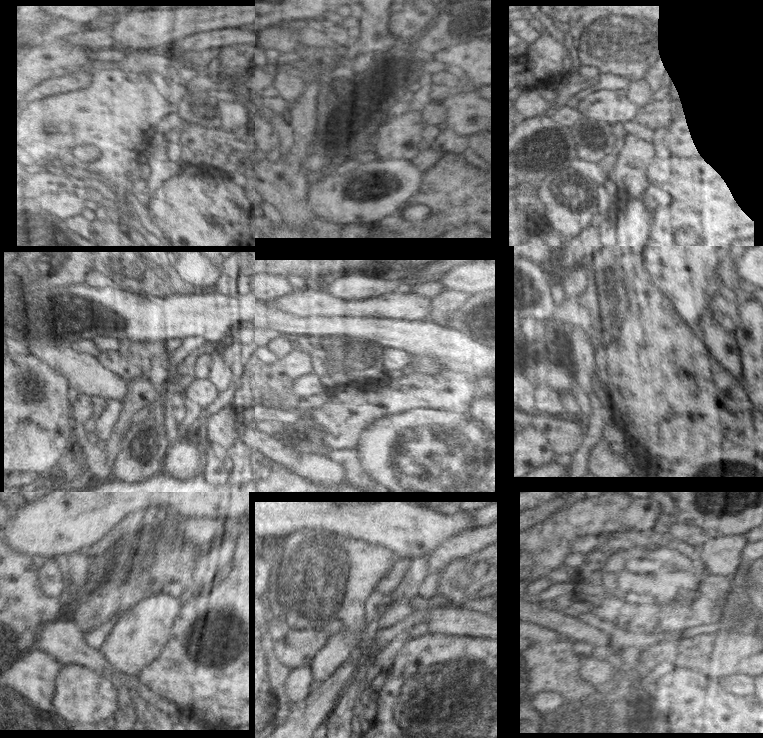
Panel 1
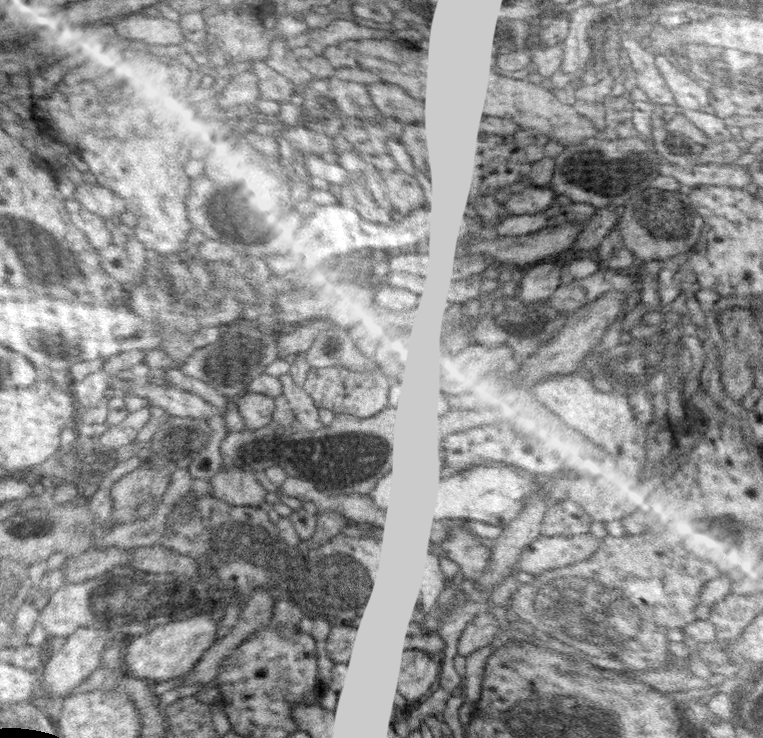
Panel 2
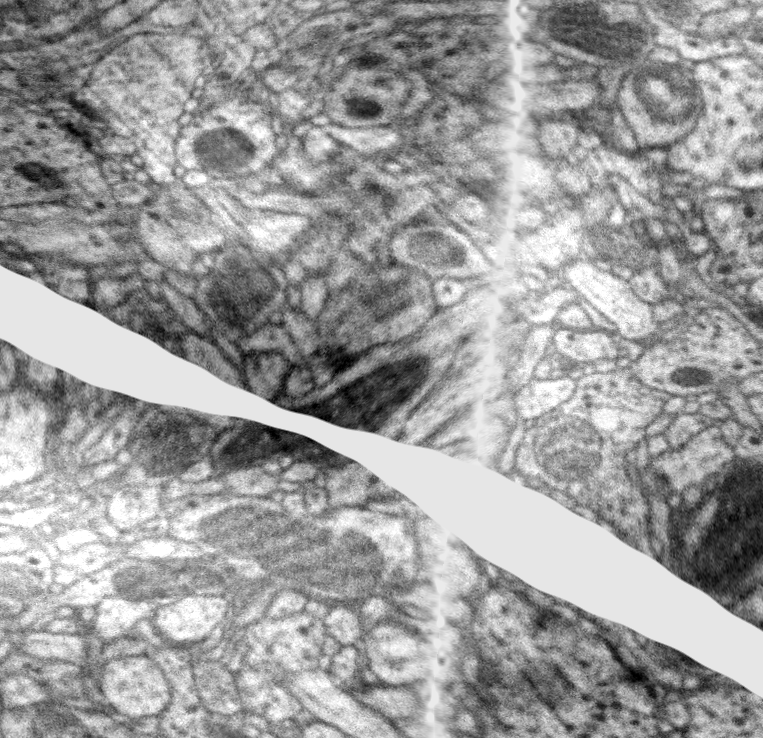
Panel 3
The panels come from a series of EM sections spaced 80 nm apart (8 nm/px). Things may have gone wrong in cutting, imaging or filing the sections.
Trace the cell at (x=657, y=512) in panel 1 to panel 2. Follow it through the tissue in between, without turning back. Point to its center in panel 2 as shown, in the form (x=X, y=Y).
(x=604, y=607)

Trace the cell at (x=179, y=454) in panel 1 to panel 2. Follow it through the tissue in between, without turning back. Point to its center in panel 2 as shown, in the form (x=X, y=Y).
(x=238, y=488)

